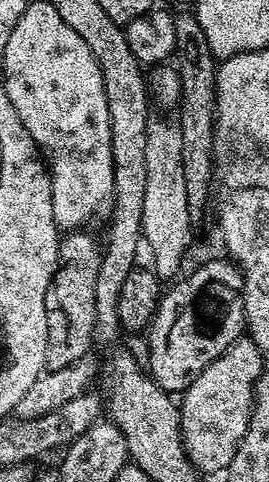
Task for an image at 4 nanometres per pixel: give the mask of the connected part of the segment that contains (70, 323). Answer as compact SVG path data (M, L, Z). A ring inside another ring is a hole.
M71 230L59 241L59 267L45 290L47 319L47 368L61 370L92 351L97 314L97 270L101 266L101 244L87 230Z

